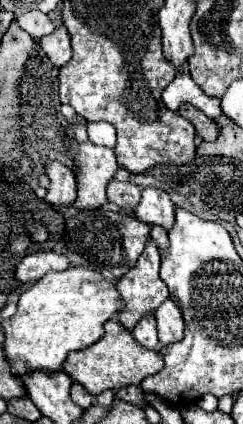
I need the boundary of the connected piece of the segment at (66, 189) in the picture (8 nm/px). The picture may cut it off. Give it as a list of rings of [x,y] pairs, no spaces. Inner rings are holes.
[[[51,162],[47,164],[47,176],[51,180],[51,186],[47,190],[47,202],[53,206],[71,206],[75,202],[77,196],[77,180],[75,174],[59,164],[59,162]]]

